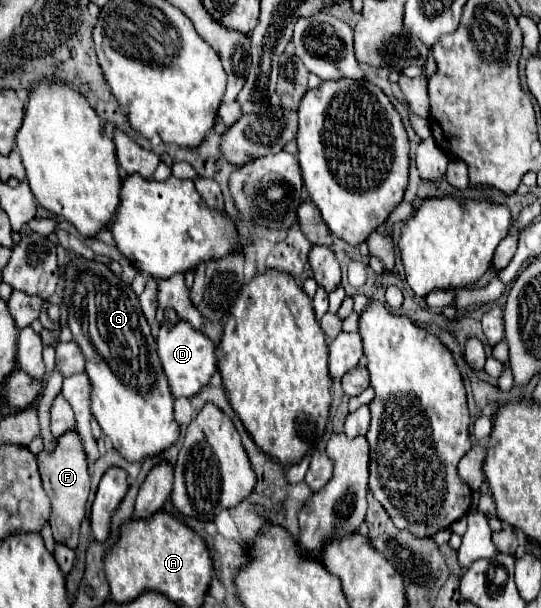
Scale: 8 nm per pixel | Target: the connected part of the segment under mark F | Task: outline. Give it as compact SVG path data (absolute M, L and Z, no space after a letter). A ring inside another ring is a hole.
M66 432L56 450L52 454L40 452L38 456L38 466L42 474L42 484L44 490L52 502L52 514L50 514L50 526L54 532L54 540L58 544L66 544L70 548L76 548L78 544L78 532L80 532L80 522L86 516L86 500L90 492L90 474L88 474L88 464L86 464L86 454L82 450L82 442L76 432Z

